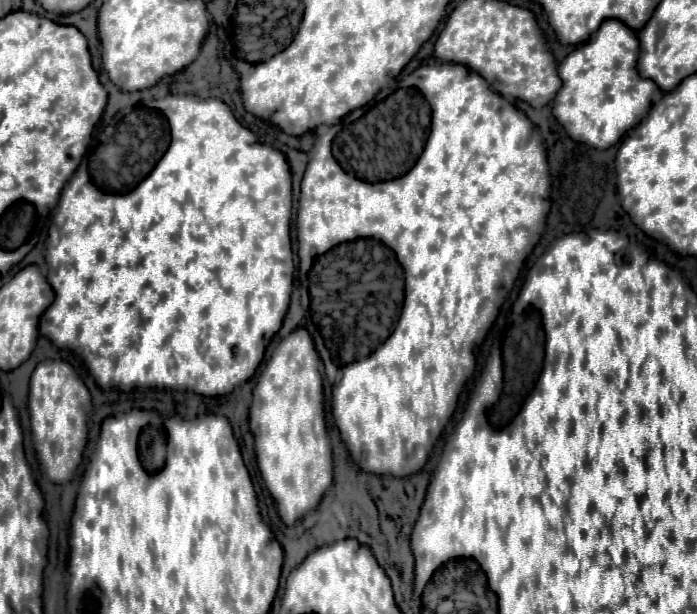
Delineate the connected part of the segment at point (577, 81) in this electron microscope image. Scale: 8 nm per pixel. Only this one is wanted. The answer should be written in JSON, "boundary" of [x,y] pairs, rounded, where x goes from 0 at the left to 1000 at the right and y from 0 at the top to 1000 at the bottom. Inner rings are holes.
{"boundary":[[[867,33],[867,39],[861,39],[861,46],[844,68],[838,68],[809,94],[809,101],[801,111],[806,143],[795,160],[795,189],[821,228],[838,231],[858,244],[869,244],[881,238],[887,228],[892,228],[892,221],[930,186],[935,153],[944,140],[938,130],[921,127],[915,121],[915,81],[915,55],[907,52],[907,46],[890,39],[890,33]]]}

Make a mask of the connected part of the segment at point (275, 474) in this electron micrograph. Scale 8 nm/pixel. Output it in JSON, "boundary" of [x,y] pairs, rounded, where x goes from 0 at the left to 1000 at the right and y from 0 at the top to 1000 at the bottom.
{"boundary":[[[439,534],[419,537],[390,573],[364,632],[359,700],[367,717],[367,749],[376,779],[396,814],[405,847],[419,857],[453,827],[476,788],[476,723],[465,681],[465,622],[459,583]]]}

